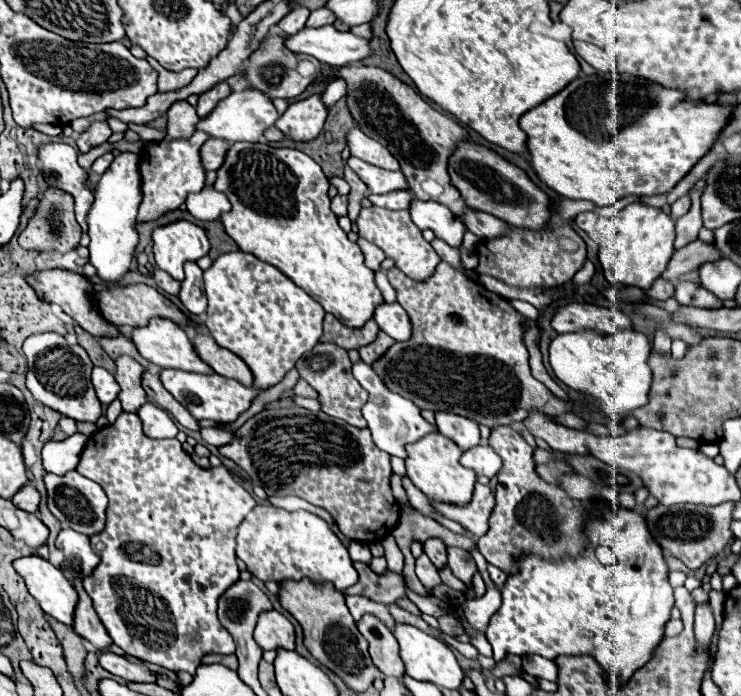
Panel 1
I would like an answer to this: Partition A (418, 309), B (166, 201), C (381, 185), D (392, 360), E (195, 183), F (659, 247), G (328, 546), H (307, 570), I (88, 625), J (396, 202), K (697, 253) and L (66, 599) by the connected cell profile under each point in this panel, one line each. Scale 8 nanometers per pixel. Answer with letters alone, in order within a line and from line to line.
A D
B E
C
F
G H
I
J
K
L

